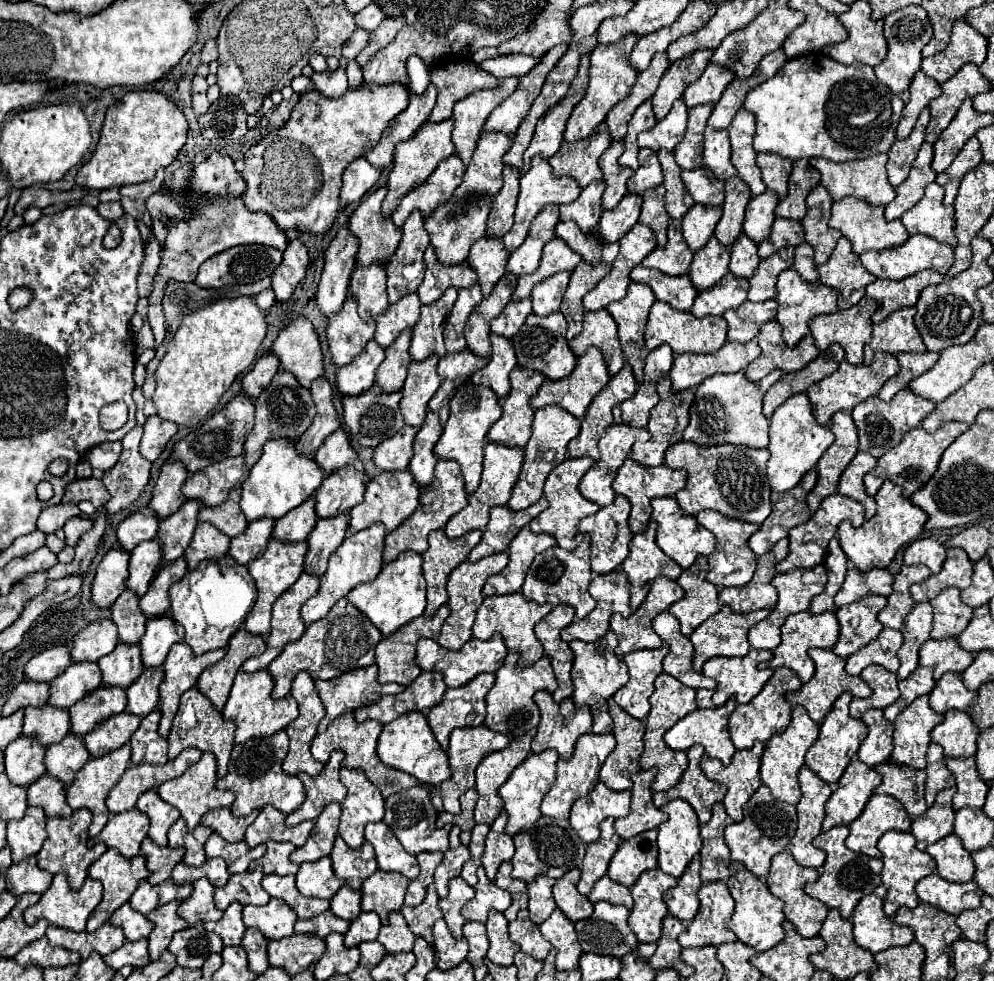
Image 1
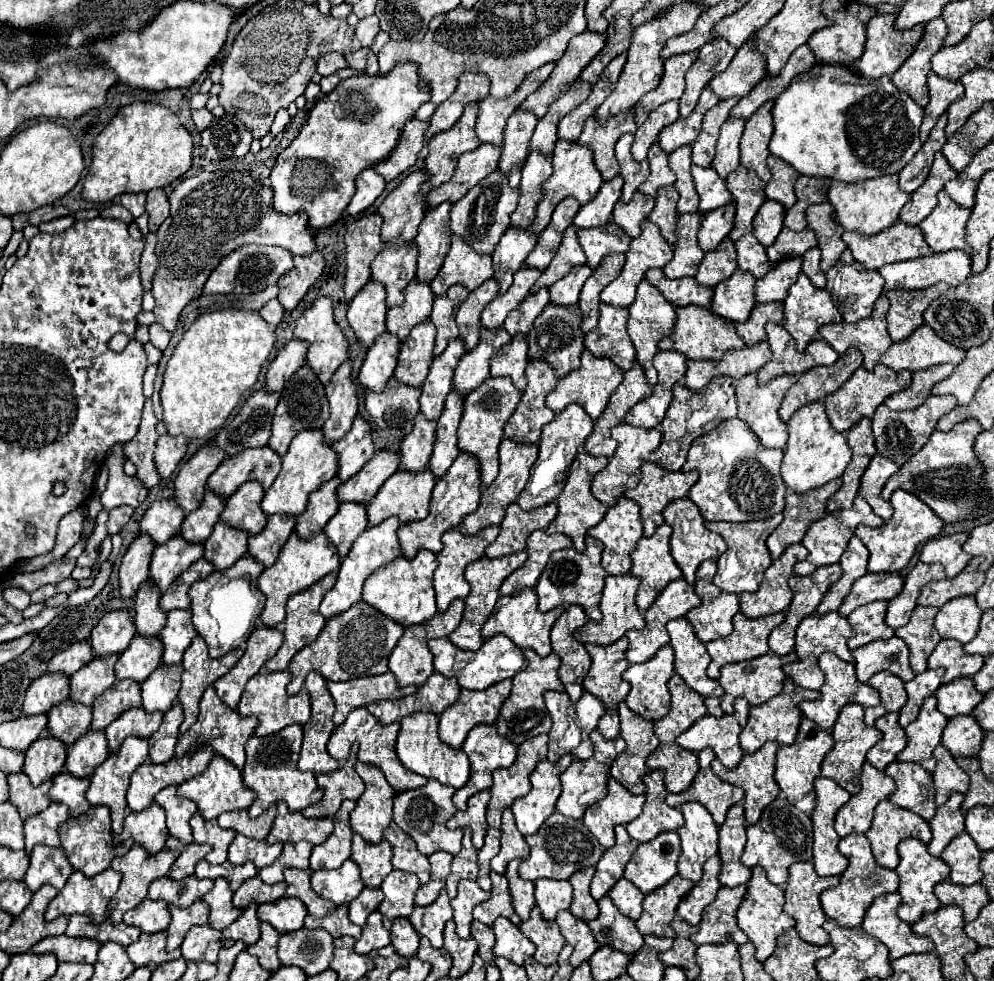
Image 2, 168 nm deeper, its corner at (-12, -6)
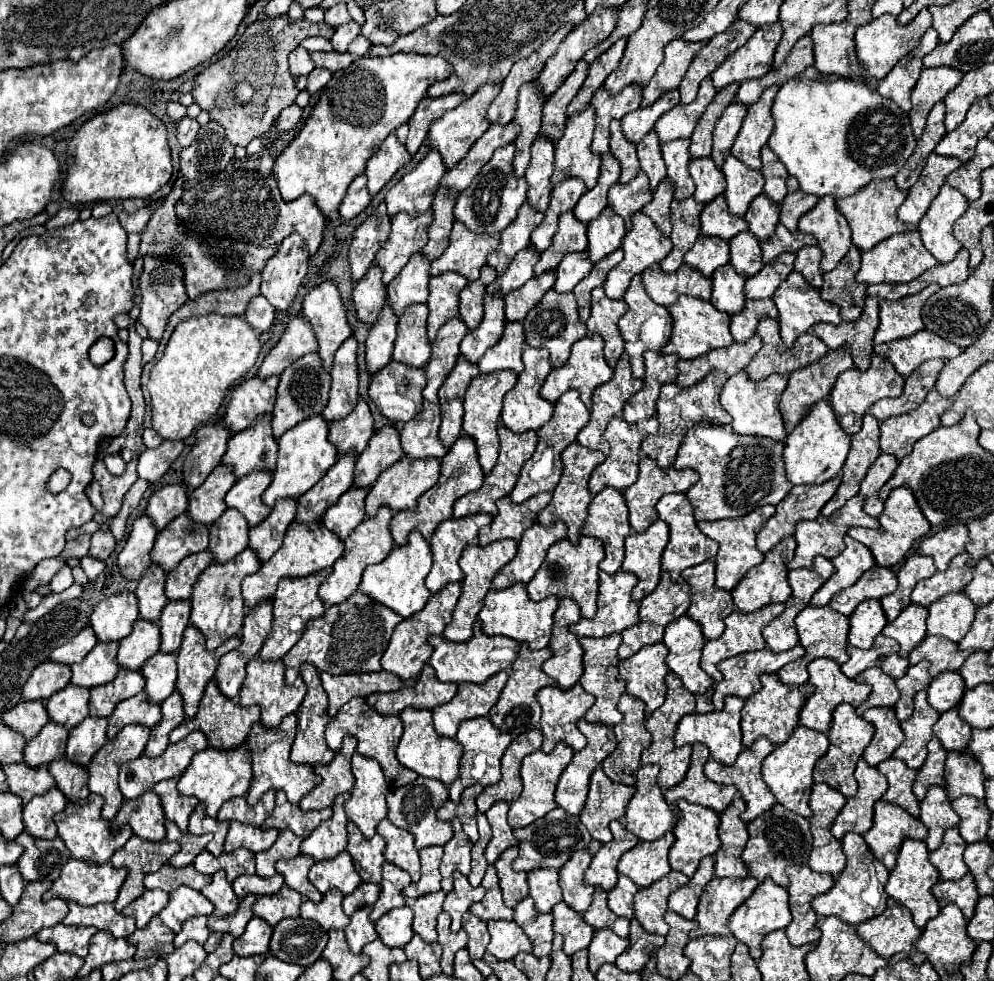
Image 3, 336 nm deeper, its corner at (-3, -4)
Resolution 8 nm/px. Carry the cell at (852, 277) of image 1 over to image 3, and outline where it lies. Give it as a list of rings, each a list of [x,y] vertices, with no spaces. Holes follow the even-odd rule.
[[[855,246],[845,254],[845,258],[829,272],[823,274],[823,288],[821,298],[829,304],[835,304],[841,310],[841,318],[845,322],[853,322],[859,318],[863,306],[865,306],[865,288],[855,280],[855,274],[859,270],[861,256]]]

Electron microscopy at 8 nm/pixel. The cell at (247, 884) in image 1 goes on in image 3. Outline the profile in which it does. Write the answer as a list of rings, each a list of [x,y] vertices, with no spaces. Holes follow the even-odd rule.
[[[257,874],[253,876],[239,876],[233,882],[233,890],[237,894],[237,898],[243,898],[247,894],[255,894],[255,896],[267,896],[267,894],[275,894],[279,892],[283,886],[283,876],[275,874],[273,878],[261,878]]]

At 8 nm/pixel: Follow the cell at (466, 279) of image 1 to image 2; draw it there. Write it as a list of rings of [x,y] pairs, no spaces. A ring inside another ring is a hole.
[[[454,234],[450,252],[430,286],[434,294],[442,296],[454,284],[464,284],[468,290],[476,290],[492,276],[492,258],[486,254],[478,254],[476,250],[472,250],[470,244],[464,244],[464,240]]]

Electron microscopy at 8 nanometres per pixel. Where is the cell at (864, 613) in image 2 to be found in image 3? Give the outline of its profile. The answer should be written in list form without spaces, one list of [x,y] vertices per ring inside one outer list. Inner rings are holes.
[[[879,600],[861,602],[855,612],[849,616],[849,634],[847,642],[855,648],[871,648],[877,634],[885,628],[887,618],[883,614]]]

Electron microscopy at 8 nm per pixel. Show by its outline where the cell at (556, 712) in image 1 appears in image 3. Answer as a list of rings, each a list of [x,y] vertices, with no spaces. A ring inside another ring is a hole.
[[[575,684],[573,688],[569,690],[559,690],[557,686],[549,686],[549,688],[541,688],[537,692],[537,700],[543,708],[543,714],[541,714],[541,732],[543,732],[543,746],[541,750],[543,752],[551,752],[555,748],[555,744],[563,741],[567,746],[571,746],[575,752],[583,750],[585,748],[585,736],[577,730],[577,720],[581,720],[587,710],[593,706],[593,696],[589,692],[585,692],[581,688],[581,684]]]

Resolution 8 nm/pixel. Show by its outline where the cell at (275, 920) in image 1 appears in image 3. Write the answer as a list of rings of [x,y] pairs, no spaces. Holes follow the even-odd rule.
[[[283,886],[271,896],[259,896],[253,906],[253,914],[267,920],[269,926],[277,926],[285,918],[299,916],[299,906],[303,902],[307,902],[307,896]]]

